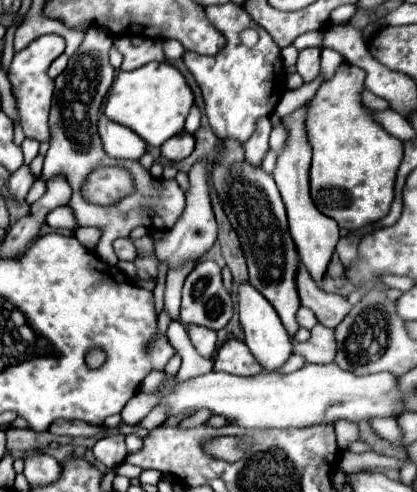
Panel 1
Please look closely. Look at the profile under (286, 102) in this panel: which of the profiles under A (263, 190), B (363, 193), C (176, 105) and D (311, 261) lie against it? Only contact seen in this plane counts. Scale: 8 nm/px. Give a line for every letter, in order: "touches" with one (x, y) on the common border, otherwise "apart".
A: apart
B: touches (315, 94)
C: apart
D: touches (292, 111)

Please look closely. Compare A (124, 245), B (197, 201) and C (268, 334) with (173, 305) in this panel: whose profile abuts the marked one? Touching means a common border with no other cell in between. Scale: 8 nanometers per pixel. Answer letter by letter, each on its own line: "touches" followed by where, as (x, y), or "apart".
A: apart
B: touches (182, 265)
C: apart

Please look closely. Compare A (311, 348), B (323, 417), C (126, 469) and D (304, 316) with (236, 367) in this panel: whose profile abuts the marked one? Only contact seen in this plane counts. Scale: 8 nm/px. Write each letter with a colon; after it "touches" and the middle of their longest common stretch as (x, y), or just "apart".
A: apart
B: touches (237, 375)
C: apart
D: apart

